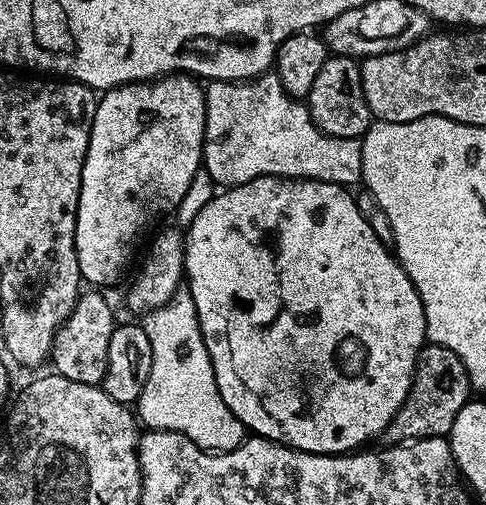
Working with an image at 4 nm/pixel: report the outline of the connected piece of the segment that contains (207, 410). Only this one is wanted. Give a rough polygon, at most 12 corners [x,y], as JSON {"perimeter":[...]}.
{"perimeter":[[188,288],[143,321],[146,430],[206,451],[247,436],[223,403]]}

